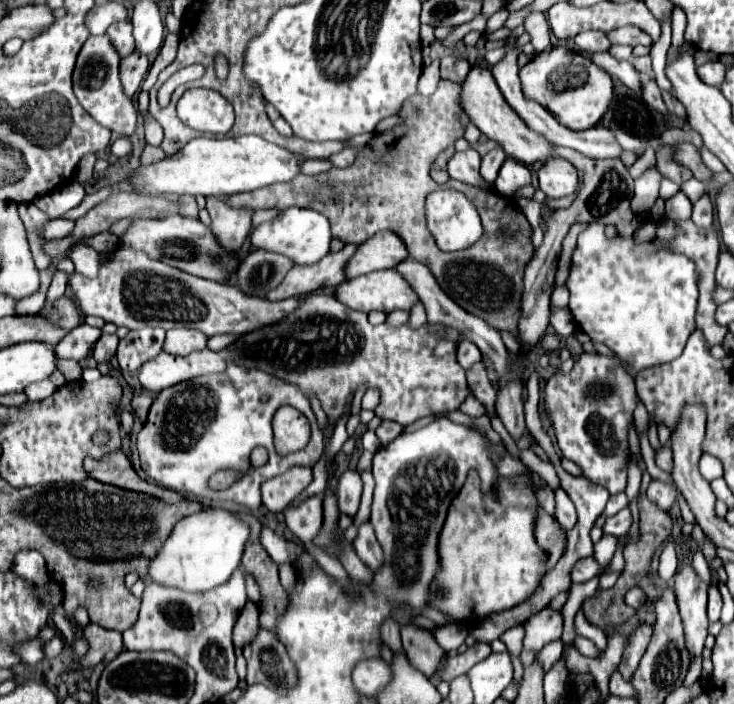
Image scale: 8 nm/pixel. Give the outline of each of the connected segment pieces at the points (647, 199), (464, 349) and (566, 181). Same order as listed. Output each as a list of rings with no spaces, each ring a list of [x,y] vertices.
[[[648,167],[640,179],[636,179],[636,193],[632,199],[632,211],[650,211],[652,203],[658,197],[658,189],[660,189],[660,173],[656,173],[656,167]]]
[[[462,339],[458,343],[458,363],[462,365],[462,369],[466,369],[466,371],[472,369],[480,359],[482,359],[480,349],[476,349],[476,345],[472,341]]]
[[[548,159],[538,171],[538,181],[540,181],[540,189],[548,197],[560,199],[560,197],[576,193],[578,171],[572,163],[564,159]]]

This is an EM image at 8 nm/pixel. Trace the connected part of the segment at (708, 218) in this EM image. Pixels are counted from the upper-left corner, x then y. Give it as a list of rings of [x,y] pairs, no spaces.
[[[702,193],[702,197],[692,205],[692,221],[698,227],[712,227],[714,223],[714,207],[710,201],[710,193]]]

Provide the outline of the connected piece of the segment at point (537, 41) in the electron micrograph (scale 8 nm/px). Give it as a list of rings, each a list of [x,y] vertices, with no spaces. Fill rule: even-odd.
[[[532,13],[526,17],[524,21],[526,33],[530,33],[532,37],[532,45],[536,51],[544,51],[550,49],[550,27],[546,23],[544,13]]]

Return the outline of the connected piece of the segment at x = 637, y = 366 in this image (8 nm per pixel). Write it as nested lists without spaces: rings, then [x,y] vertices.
[[[588,225],[578,235],[578,245],[572,255],[574,269],[568,279],[570,289],[570,311],[574,315],[576,325],[588,333],[592,341],[604,343],[614,355],[626,361],[634,371],[642,371],[646,367],[654,367],[660,363],[668,363],[676,359],[696,329],[696,267],[686,255],[676,255],[658,247],[654,241],[634,245],[632,237],[616,237],[606,239],[602,227]]]

